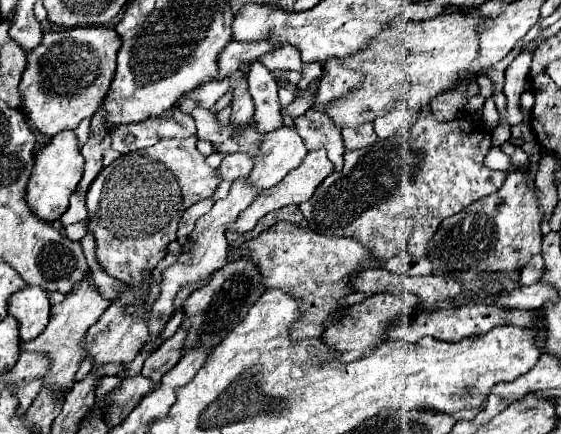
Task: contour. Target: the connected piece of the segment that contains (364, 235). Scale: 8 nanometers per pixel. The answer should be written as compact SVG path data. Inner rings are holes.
M428 114L420 126L414 128L414 136L406 142L402 140L380 140L376 142L374 146L368 146L368 148L362 148L362 150L346 150L344 154L344 168L342 172L334 172L330 174L320 186L318 186L318 192L314 192L314 196L306 202L306 204L300 204L300 210L308 222L308 226L312 228L312 232L320 232L320 234L326 234L326 236L346 236L346 238L354 238L358 242L362 242L362 246L368 248L368 254L376 260L388 260L392 258L396 252L400 250L406 250L410 254L416 254L416 256L426 256L426 246L428 242L432 240L434 232L438 230L438 226L442 224L444 218L460 212L462 208L470 206L474 200L482 198L482 196L488 196L492 192L496 192L502 182L504 182L504 174L502 172L494 172L490 168L484 166L484 156L488 154L490 150L490 134L486 130L482 130L482 122L478 120L450 120L450 122L436 122L434 114Z

